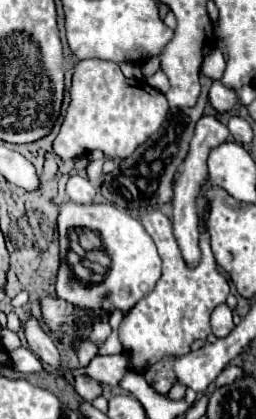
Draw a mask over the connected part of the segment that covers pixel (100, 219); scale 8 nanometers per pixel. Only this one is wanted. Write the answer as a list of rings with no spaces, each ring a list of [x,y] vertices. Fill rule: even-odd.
[[[65,202],[61,206],[59,218],[57,218],[57,228],[59,228],[59,242],[61,242],[61,268],[57,274],[57,290],[55,294],[63,298],[65,302],[81,308],[91,308],[91,310],[129,310],[133,308],[145,294],[149,294],[159,276],[161,276],[161,258],[157,254],[157,248],[147,234],[147,230],[141,226],[141,222],[121,210],[117,210],[113,204],[75,204],[75,202]],[[73,228],[89,228],[97,230],[101,236],[102,246],[111,258],[109,272],[103,276],[99,284],[85,284],[81,280],[75,280],[73,270],[67,262],[67,252],[69,252],[69,232]]]

